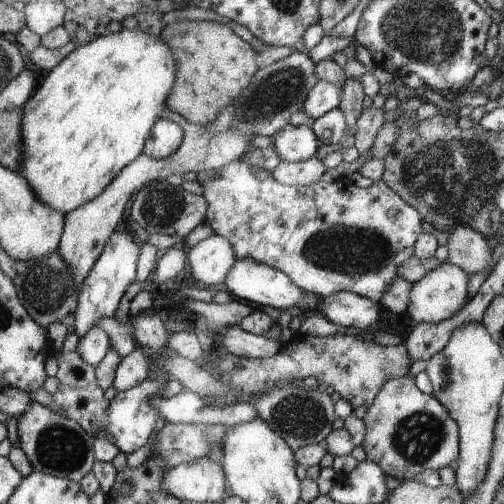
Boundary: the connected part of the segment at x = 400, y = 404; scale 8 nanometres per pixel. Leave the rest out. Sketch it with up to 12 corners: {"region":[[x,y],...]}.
{"region":[[390,378],[363,418],[367,460],[401,482],[457,456],[458,424]]}

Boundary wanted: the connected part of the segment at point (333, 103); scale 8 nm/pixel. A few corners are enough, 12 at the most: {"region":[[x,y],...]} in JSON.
{"region":[[320,80],[308,92],[302,111],[317,120],[339,108],[343,88]]}

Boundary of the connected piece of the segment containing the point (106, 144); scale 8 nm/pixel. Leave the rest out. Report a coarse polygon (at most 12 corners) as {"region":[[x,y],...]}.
{"region":[[122,28],[23,106],[20,173],[64,215],[152,136],[173,48]]}

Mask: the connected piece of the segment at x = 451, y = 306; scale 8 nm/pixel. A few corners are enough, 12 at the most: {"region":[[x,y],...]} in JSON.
{"region":[[443,262],[412,283],[406,314],[438,323],[466,305],[469,275]]}

